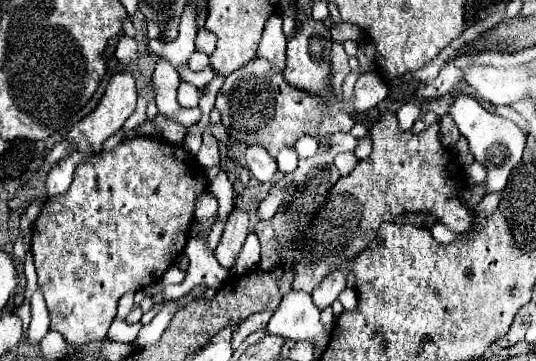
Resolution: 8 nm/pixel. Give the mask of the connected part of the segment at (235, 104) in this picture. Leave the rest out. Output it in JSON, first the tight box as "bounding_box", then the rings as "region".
{"bounding_box":[216,43,354,157],"region":[[[340,43],[332,45],[332,85],[336,91],[336,99],[324,115],[326,105],[318,97],[312,97],[304,91],[290,87],[282,75],[272,75],[272,69],[264,59],[252,59],[242,69],[230,73],[216,95],[216,109],[222,113],[222,125],[226,127],[228,135],[244,145],[262,145],[268,149],[272,157],[280,153],[284,147],[294,147],[298,137],[308,135],[316,129],[318,137],[332,135],[332,133],[348,133],[354,125],[352,117],[342,109],[342,81],[350,73],[348,55]]]}

